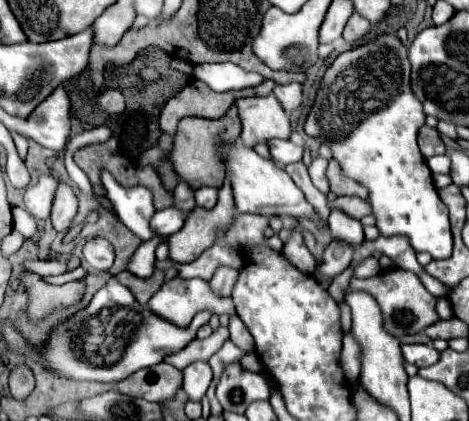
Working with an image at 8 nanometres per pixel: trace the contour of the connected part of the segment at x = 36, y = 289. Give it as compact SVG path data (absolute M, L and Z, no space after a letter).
M25 273L21 279L27 293L31 295L31 303L28 303L27 307L27 315L31 321L39 321L49 311L73 305L83 297L83 287L85 287L83 281L49 285L35 273Z

